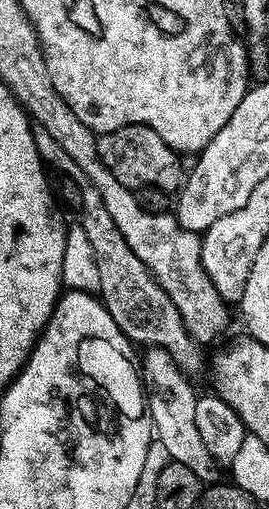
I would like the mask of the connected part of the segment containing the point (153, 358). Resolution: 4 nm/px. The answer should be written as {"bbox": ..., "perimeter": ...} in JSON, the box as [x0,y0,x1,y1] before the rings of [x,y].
{"bbox":[141,347,220,486],"perimeter":[[[148,347],[147,352],[141,356],[141,379],[145,385],[145,399],[151,417],[151,426],[154,439],[163,443],[172,461],[181,466],[189,466],[193,474],[203,481],[204,485],[210,486],[220,479],[220,461],[205,450],[205,442],[201,442],[201,433],[197,430],[197,402],[199,396],[186,372],[177,366],[177,362],[166,352],[165,349]]]}

